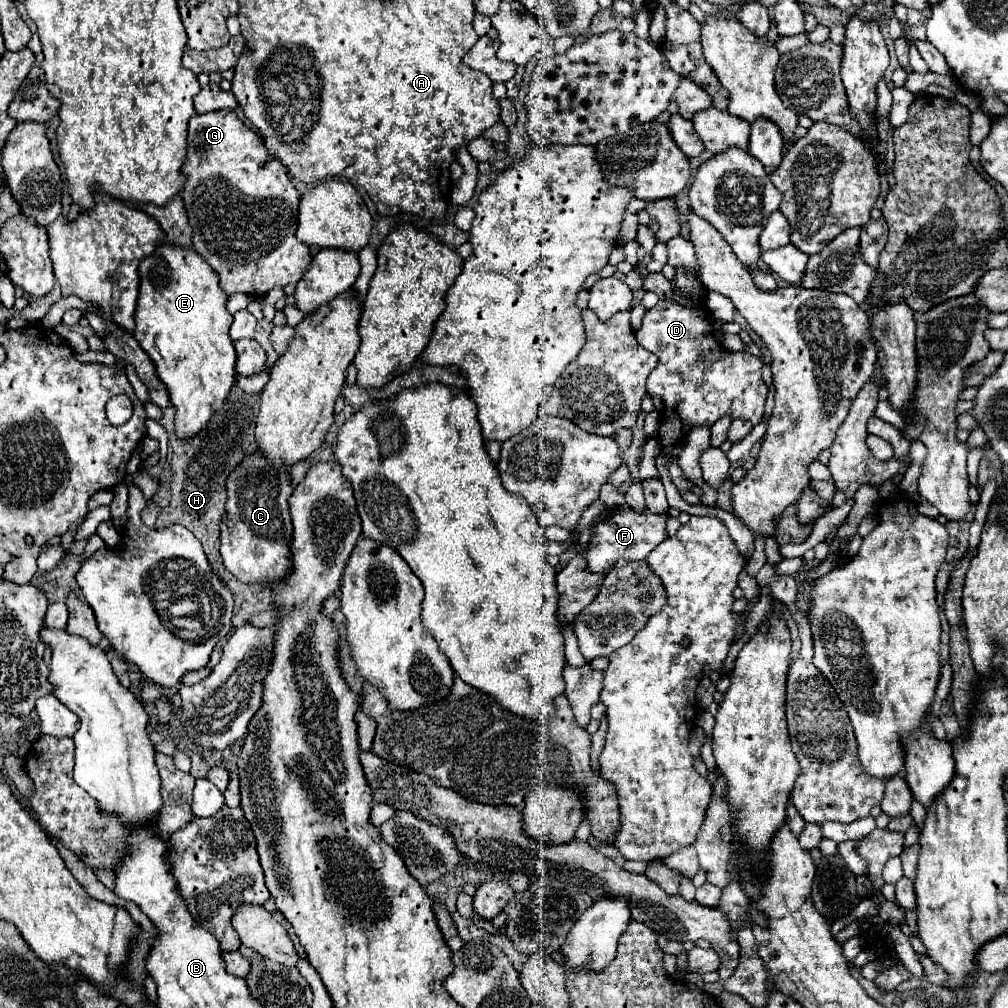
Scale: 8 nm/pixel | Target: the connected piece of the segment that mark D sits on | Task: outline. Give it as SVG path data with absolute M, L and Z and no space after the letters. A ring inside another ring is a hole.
M659 301L647 311L641 329L635 333L639 345L659 357L657 367L647 377L647 393L663 399L665 413L661 413L659 427L663 447L683 441L695 425L711 427L723 415L743 417L757 425L765 413L767 385L761 379L763 361L745 351L725 351L713 339L707 317L709 313L703 309Z

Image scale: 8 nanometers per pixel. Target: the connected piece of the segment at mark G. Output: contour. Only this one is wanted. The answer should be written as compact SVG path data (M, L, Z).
M235 111L195 113L189 119L187 157L181 173L185 175L181 197L193 227L191 245L219 275L219 285L227 295L247 293L263 297L277 285L299 281L311 261L309 247L295 237L299 193L287 177L287 169L269 153L263 139L237 119Z

